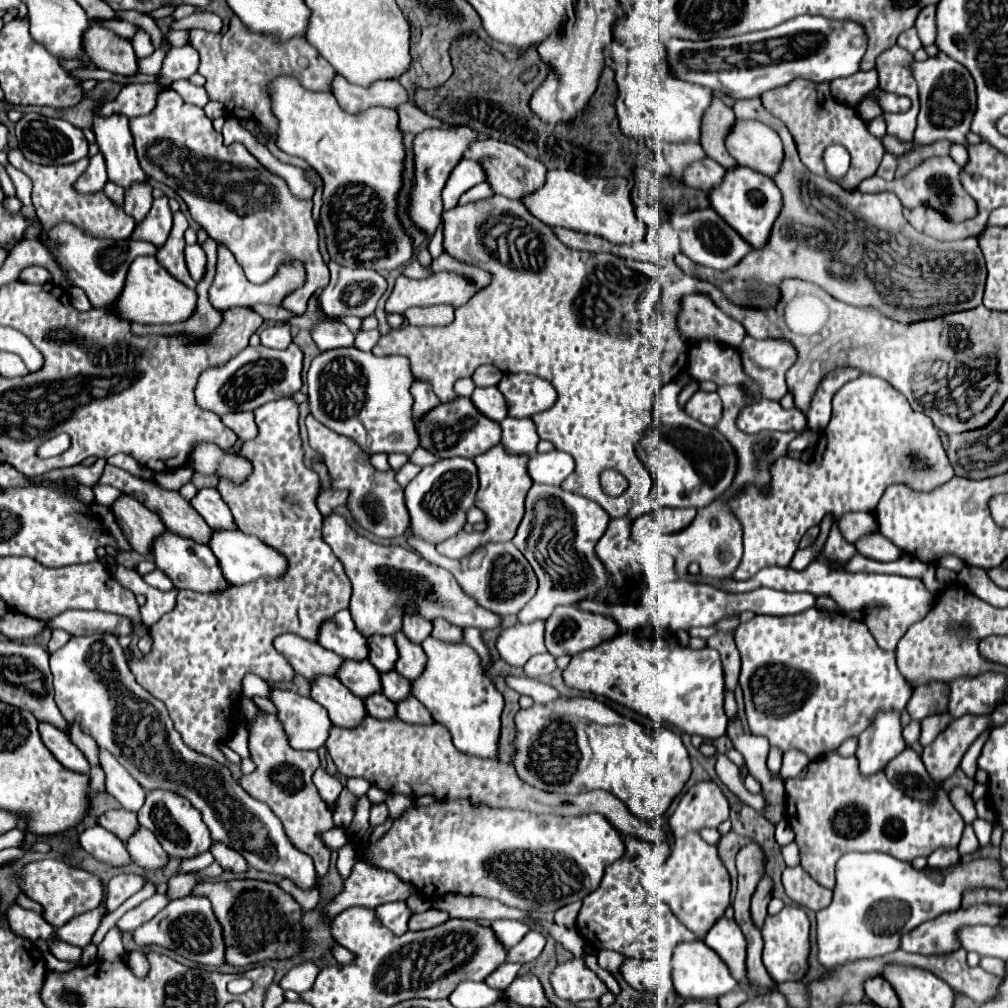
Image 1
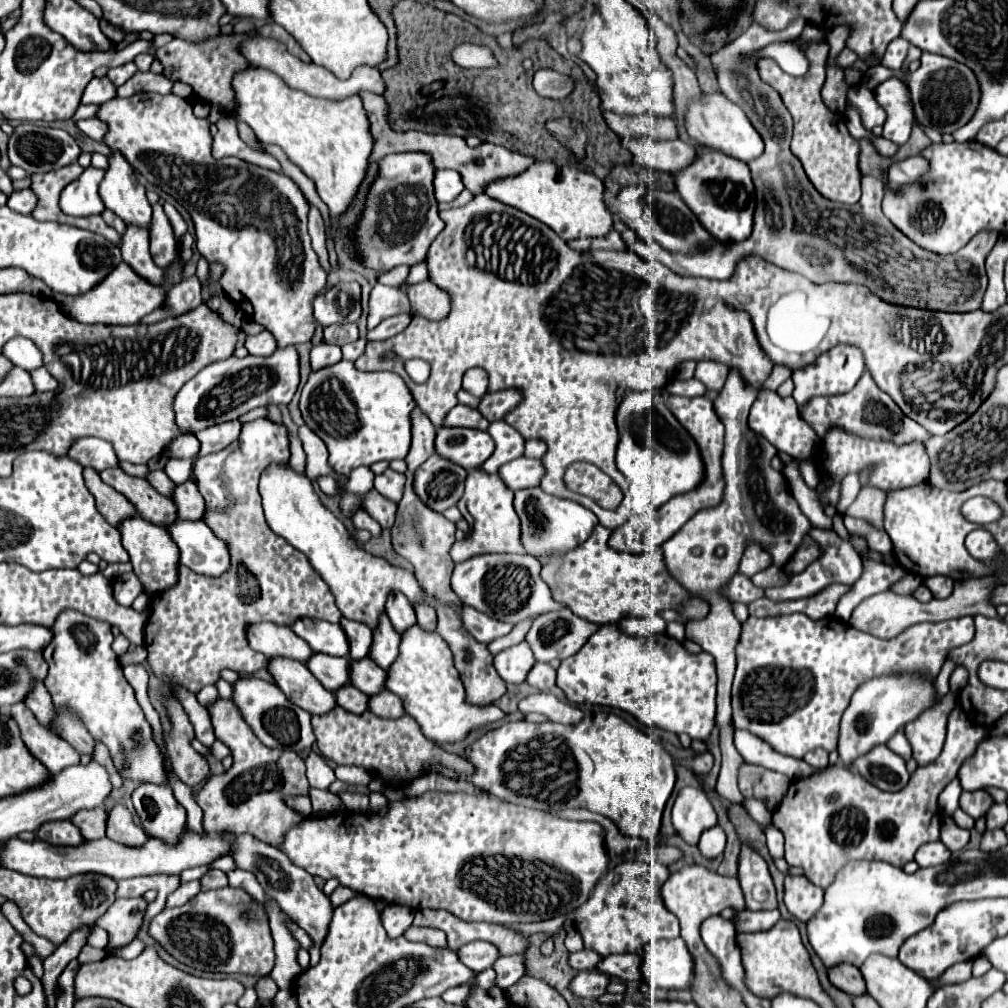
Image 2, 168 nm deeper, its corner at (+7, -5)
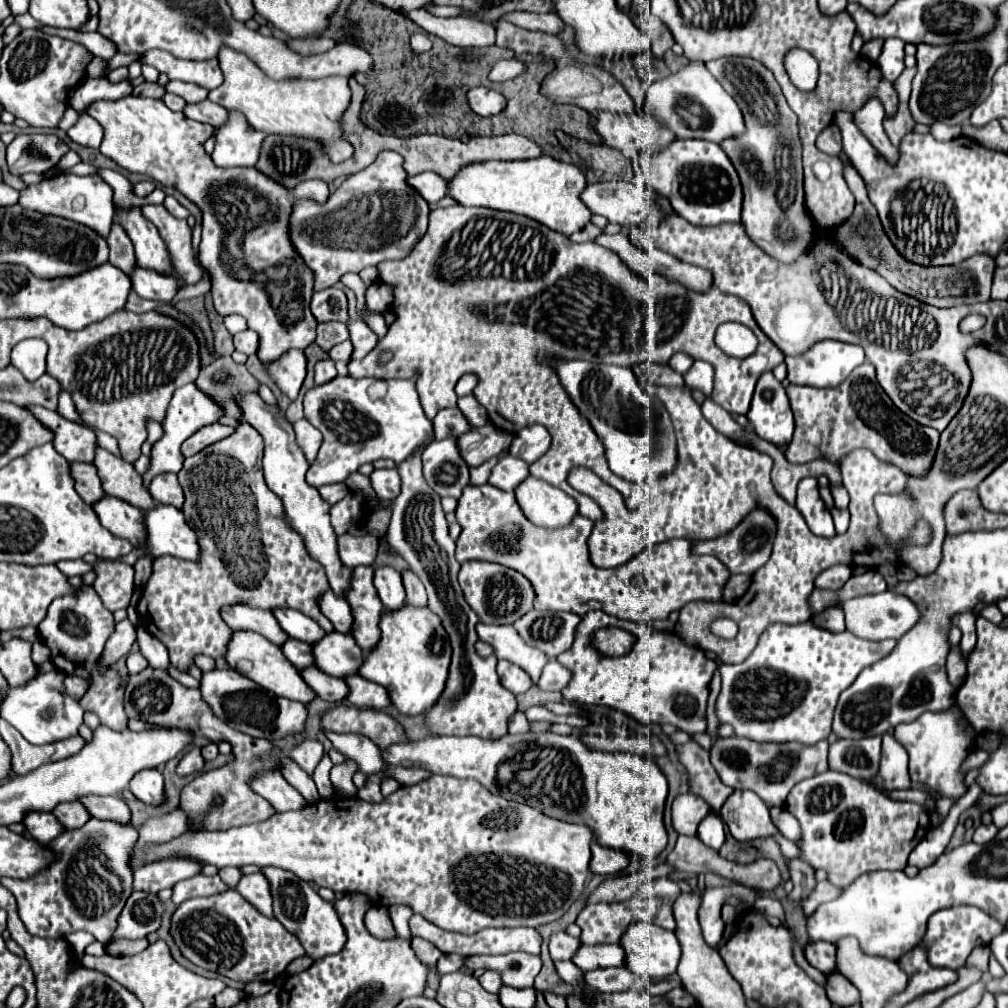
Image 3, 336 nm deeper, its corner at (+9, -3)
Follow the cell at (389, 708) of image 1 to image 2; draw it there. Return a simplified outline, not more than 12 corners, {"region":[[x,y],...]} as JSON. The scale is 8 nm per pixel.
{"region":[[352,685],[338,689],[336,703],[352,713],[368,711],[368,697]]}

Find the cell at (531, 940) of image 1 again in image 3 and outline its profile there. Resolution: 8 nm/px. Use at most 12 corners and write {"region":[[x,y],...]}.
{"region":[[486,971],[478,981],[490,993],[498,993],[502,977],[498,971]]}

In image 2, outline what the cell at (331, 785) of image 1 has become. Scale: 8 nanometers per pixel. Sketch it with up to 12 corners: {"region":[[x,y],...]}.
{"region":[[316,751],[306,757],[310,787],[328,789],[336,779],[332,767]]}

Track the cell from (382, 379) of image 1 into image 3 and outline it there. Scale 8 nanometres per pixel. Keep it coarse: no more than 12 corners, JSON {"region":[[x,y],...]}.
{"region":[[334,377],[304,395],[312,487],[432,437],[414,383]]}

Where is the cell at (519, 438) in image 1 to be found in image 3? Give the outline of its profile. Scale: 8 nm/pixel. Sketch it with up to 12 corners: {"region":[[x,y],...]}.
{"region":[[502,455],[470,469],[470,483],[482,485]]}

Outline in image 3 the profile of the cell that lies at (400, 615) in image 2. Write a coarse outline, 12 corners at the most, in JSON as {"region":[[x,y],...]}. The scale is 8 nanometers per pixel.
{"region":[[378,567],[374,587],[386,611],[404,607],[402,575]]}

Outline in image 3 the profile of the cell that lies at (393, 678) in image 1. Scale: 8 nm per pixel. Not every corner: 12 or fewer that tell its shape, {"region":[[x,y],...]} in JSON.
{"region":[[328,633],[316,647],[318,669],[358,675],[364,653],[352,635]]}

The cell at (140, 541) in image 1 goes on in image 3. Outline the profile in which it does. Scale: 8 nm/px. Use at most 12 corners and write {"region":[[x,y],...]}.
{"region":[[72,463],[78,495],[94,505],[104,499],[96,467]]}

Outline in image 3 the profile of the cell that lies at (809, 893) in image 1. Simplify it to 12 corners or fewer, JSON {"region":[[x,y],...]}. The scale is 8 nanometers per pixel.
{"region":[[820,881],[804,899],[800,899],[806,917],[820,903],[834,899],[840,889]]}

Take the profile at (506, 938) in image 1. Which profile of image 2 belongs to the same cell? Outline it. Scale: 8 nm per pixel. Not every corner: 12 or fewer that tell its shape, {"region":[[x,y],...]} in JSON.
{"region":[[486,941],[458,949],[458,959],[474,973],[494,965],[498,949]]}

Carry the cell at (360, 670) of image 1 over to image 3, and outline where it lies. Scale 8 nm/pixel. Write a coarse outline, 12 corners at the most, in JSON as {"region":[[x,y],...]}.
{"region":[[284,643],[282,653],[296,669],[314,667],[308,643]]}

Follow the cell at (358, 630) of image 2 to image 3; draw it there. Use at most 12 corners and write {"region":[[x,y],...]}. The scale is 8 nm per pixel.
{"region":[[332,591],[320,597],[320,609],[334,631],[352,633],[354,617],[346,599]]}

